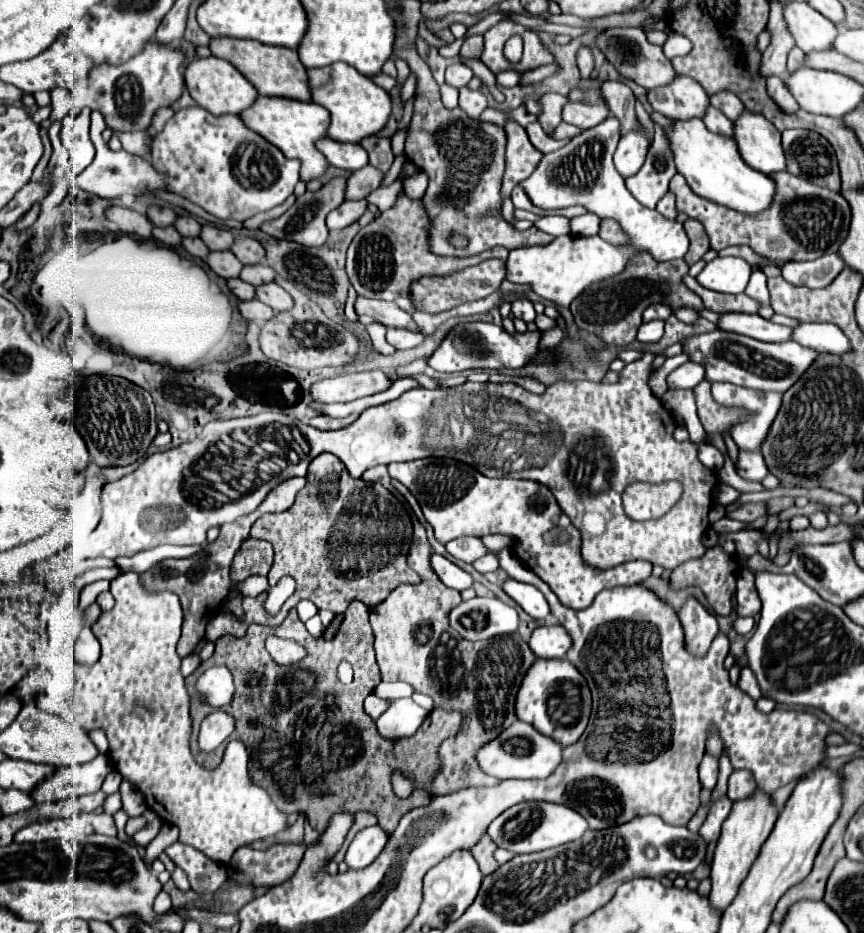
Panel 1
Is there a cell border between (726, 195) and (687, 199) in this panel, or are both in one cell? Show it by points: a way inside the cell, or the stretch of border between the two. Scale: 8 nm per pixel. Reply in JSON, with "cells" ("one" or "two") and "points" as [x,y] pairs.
{"cells":"two","points":[[677,174],[684,176],[686,183],[688,183],[690,189],[696,195],[705,197],[724,207],[735,209],[737,212],[747,214]]}

